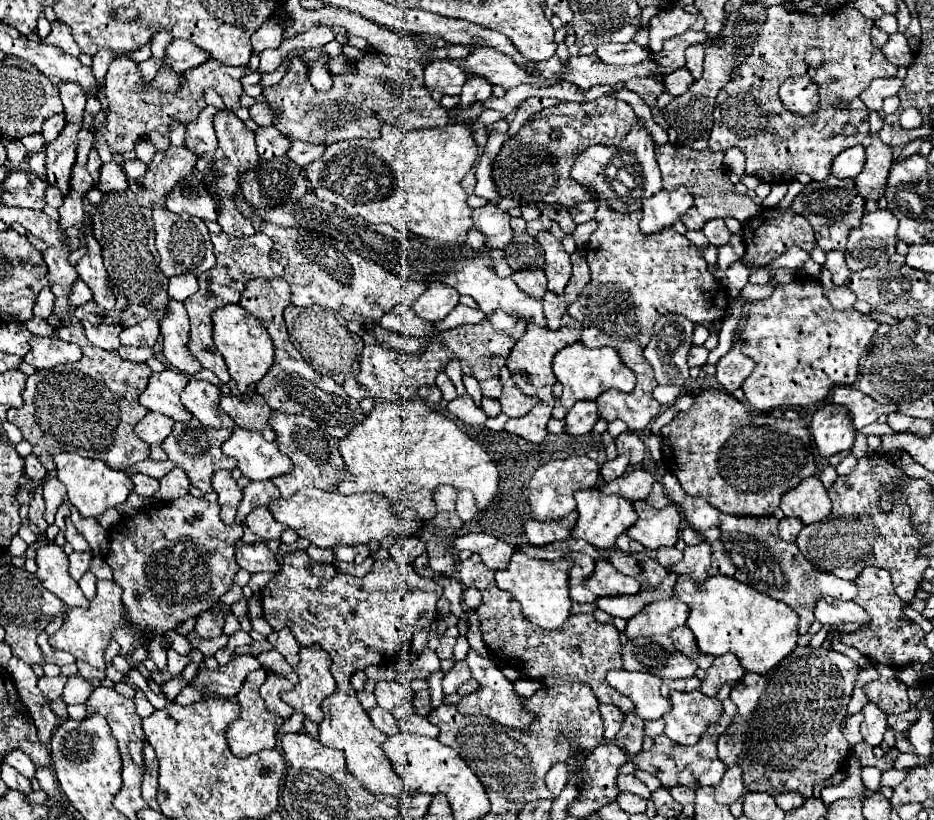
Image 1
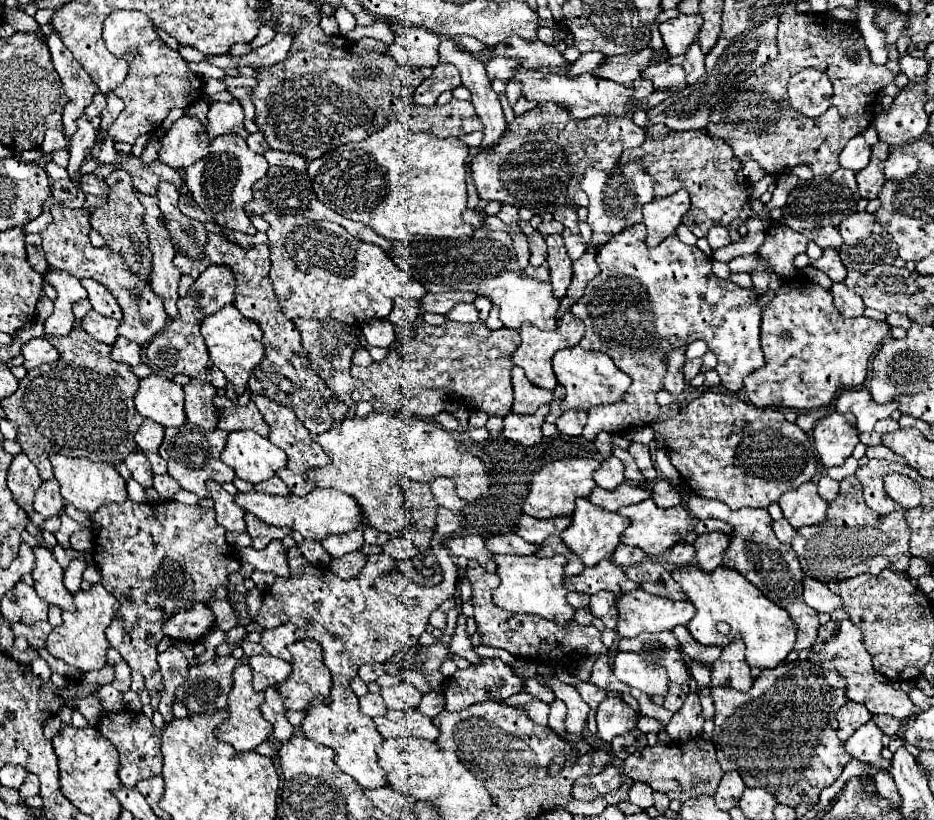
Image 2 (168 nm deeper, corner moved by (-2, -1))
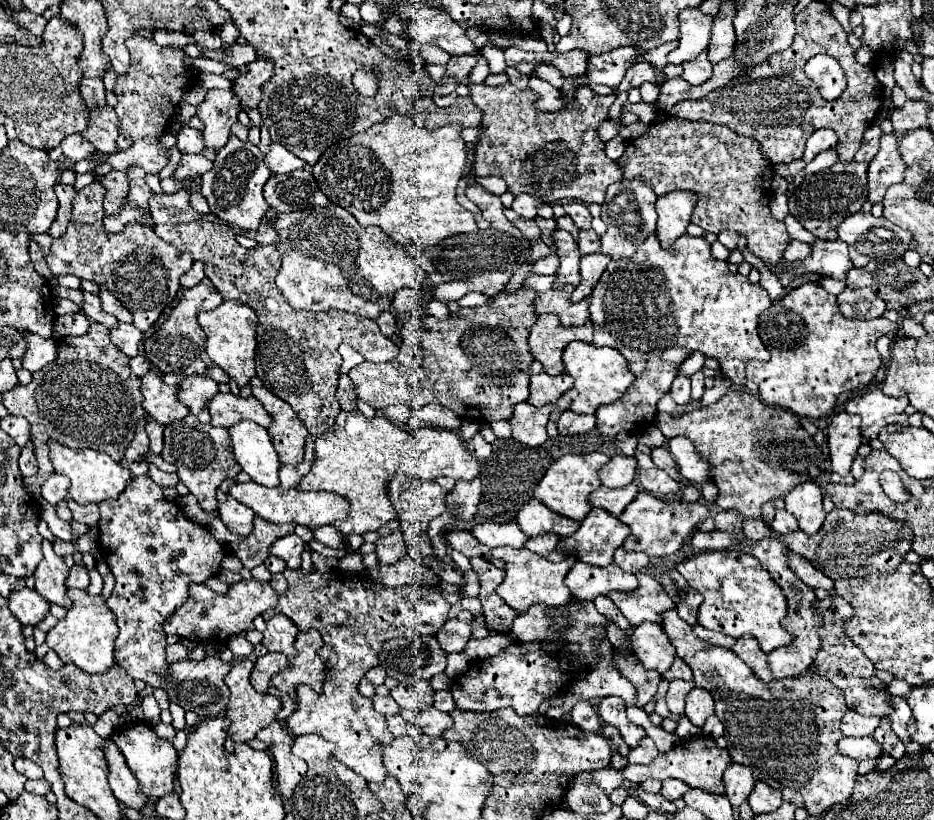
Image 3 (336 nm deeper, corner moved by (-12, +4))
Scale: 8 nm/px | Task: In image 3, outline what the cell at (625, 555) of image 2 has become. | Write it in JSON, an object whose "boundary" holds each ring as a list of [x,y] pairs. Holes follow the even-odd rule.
{"boundary":[[[618,548],[618,550],[614,552],[614,562],[616,562],[622,570],[636,574],[636,572],[640,572],[642,568],[648,566],[650,558],[648,558],[648,554],[644,554],[644,552],[628,552],[626,548]]]}

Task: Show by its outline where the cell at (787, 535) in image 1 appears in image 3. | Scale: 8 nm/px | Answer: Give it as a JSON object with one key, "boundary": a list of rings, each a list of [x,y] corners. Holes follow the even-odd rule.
{"boundary":[[[776,510],[776,516],[772,520],[772,530],[776,530],[778,534],[790,534],[790,532],[798,530],[796,518],[792,514],[788,514],[786,510]]]}

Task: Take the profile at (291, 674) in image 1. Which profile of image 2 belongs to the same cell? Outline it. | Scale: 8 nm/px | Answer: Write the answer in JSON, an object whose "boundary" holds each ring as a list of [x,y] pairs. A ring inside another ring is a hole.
{"boundary":[[[268,653],[250,657],[252,667],[252,689],[254,691],[266,691],[268,687],[274,687],[276,683],[282,683],[286,675],[290,675],[290,663],[270,657]]]}

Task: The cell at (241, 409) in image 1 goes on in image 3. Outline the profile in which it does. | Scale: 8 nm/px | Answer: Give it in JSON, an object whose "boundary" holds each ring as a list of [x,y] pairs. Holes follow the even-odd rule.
{"boundary":[[[232,392],[216,394],[210,400],[208,408],[210,408],[214,426],[230,428],[242,420],[252,420],[264,428],[272,426],[272,416],[268,416],[266,408],[254,396],[240,398],[240,396],[234,396]]]}

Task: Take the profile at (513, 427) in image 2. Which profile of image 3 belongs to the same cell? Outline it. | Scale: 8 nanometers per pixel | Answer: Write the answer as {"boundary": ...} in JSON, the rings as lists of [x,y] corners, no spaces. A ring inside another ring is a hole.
{"boundary":[[[520,402],[514,406],[514,416],[510,418],[512,438],[526,444],[526,446],[542,446],[548,440],[546,424],[550,420],[550,412],[554,404],[546,404],[540,408],[530,406],[528,402]]]}

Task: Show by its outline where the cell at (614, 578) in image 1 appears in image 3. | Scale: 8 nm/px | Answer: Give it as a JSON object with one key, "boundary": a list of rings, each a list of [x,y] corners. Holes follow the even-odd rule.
{"boundary":[[[578,560],[566,576],[566,586],[576,600],[594,600],[596,596],[608,594],[612,590],[636,590],[638,580],[636,574],[624,572],[616,562],[600,568]]]}

